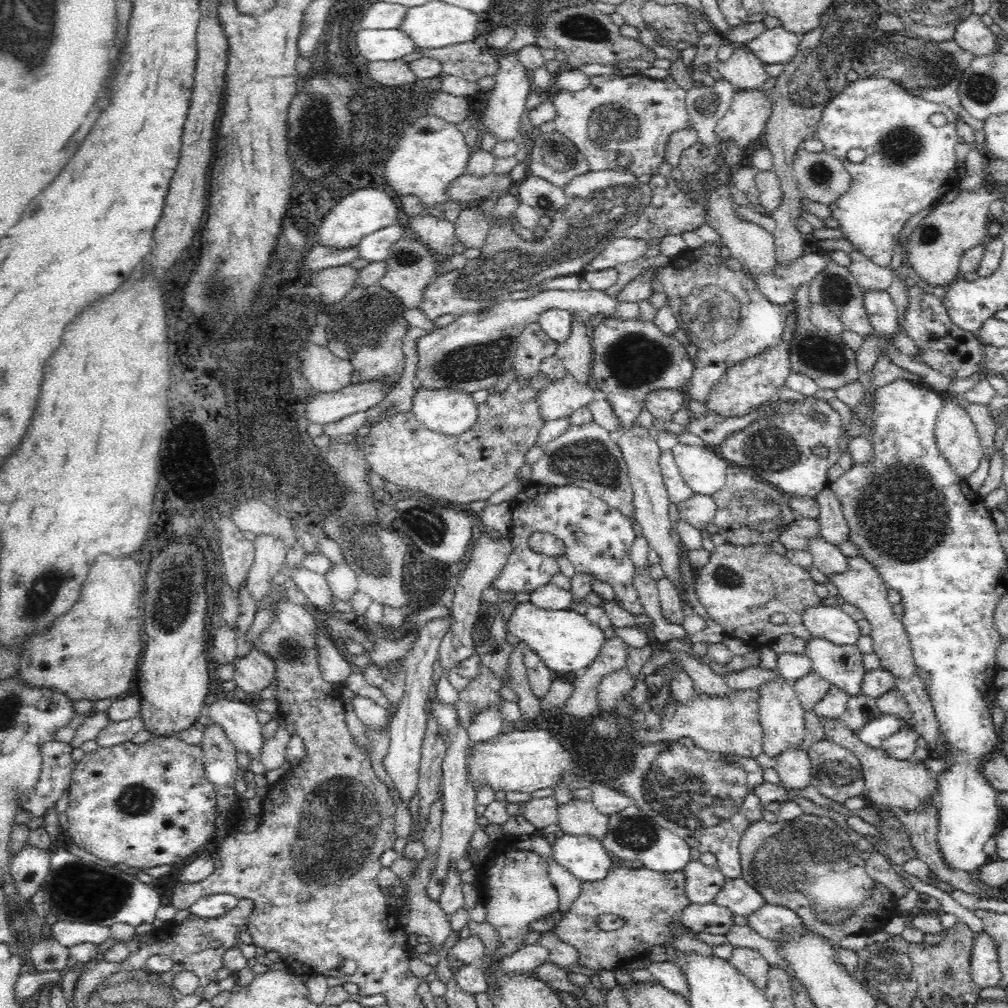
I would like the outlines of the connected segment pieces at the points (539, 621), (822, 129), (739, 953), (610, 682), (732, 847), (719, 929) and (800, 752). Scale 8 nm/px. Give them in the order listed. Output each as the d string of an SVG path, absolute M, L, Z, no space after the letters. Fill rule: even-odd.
M521 597L507 622L511 640L525 642L555 675L583 674L594 659L597 659L605 643L601 628L594 626L582 609L544 610L532 604L527 597Z
M879 76L847 83L842 92L834 94L834 98L824 107L815 136L823 142L823 151L842 160L851 174L850 188L828 208L840 223L839 229L844 238L852 242L852 248L878 266L890 266L895 240L904 224L912 216L940 202L942 196L959 182L954 152L960 140L956 134L956 120L956 113L950 107L914 96L902 85ZM935 112L945 114L947 121L943 127L930 123L930 116ZM852 148L864 150L865 159L862 162L854 163L848 159L848 150Z
M735 948L727 962L746 976L756 988L764 990L771 965L758 952L750 948Z
M622 667L604 676L596 690L598 712L612 714L618 706L618 698L632 690L636 683L637 680L632 677L627 667Z
M685 736L678 740L638 745L632 755L632 764L624 764L614 789L632 797L642 813L681 836L691 848L715 854L715 865L728 880L742 877L740 839L747 826L763 819L763 804L754 792L755 786L764 781L765 770L755 757L708 752ZM627 766L630 766L628 772L625 770Z
M691 903L682 912L682 924L690 931L710 932L712 935L726 935L726 932L734 926L734 914L730 910L716 904Z
M801 746L789 748L777 756L774 768L787 788L802 790L811 784L811 760L807 751Z

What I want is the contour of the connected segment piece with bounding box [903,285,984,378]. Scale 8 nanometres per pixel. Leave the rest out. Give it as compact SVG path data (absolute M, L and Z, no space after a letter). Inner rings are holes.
M918 285L908 287L907 291L908 306L903 316L903 327L918 348L921 360L952 378L967 378L974 372L983 371L984 344L978 340L977 335L954 324L939 297L926 293Z

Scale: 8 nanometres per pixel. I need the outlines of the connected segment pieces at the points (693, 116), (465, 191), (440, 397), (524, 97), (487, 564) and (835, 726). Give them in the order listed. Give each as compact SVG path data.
M722 79L722 84L718 86L698 84L690 87L685 94L690 122L698 133L698 141L715 154L720 149L720 141L715 131L717 122L726 114L737 91L730 81Z
M468 173L459 176L453 183L449 184L449 196L461 204L483 200L494 191L505 194L514 191L515 187L510 185L510 174L486 174L486 176L472 176Z
M418 388L411 412L427 430L445 436L462 434L478 418L472 394L456 388Z
M518 52L502 54L500 70L496 74L496 86L491 90L488 98L485 117L481 126L496 140L514 140L520 125L520 118L526 110L526 101L530 98L530 78L526 76L528 70L518 61Z
M484 530L478 540L473 543L470 560L468 560L468 564L454 588L455 595L451 607L453 623L448 632L443 634L439 646L438 656L442 671L455 670L461 660L474 654L475 634L473 628L479 617L482 592L501 573L502 567L507 563L512 550L512 543L508 538L500 537L494 541L492 537L488 537L488 533Z
M819 717L824 736L827 741L842 745L850 749L861 762L865 778L865 790L862 794L867 802L874 803L878 808L891 808L891 810L918 810L924 802L930 802L938 796L938 779L931 777L930 768L927 768L918 759L898 760L888 756L886 751L880 748L872 748L862 743L858 735L848 728L842 718Z

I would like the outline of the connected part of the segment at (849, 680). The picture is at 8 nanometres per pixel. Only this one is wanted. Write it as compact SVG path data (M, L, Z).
M813 636L805 642L805 653L810 657L816 674L831 686L834 685L850 697L862 695L862 680L866 670L862 664L863 654L856 645L838 646Z

